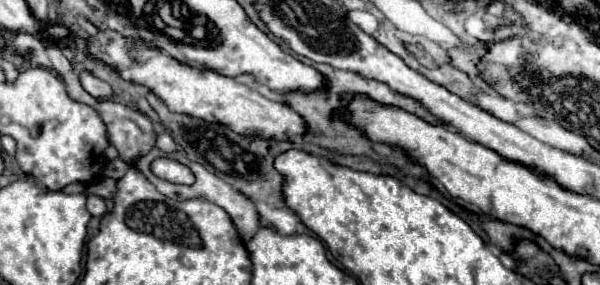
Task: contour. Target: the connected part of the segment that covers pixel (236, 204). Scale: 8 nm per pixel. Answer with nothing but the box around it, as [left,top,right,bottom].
[135,147,259,241]

